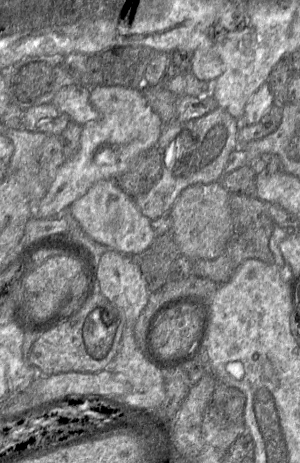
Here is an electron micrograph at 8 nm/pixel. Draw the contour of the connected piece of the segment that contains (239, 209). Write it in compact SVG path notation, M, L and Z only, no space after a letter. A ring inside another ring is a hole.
M230 194L229 207L232 234L223 253L215 259L192 260L192 274L210 279L217 284L227 283L237 268L248 259L258 259L267 264L274 264L269 241L276 224L267 210L267 203L255 195Z

